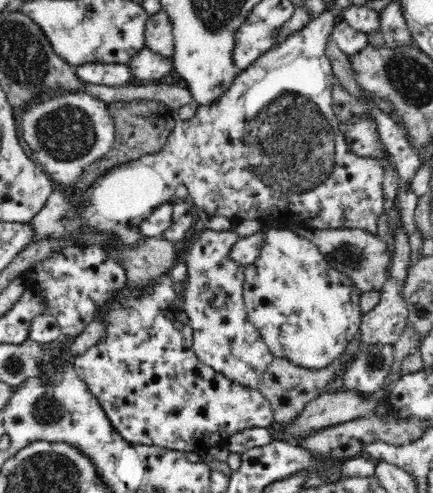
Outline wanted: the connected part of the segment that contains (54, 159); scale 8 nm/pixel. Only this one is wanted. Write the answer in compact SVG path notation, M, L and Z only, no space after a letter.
M62 94L24 112L22 138L32 150L31 159L48 173L56 189L76 191L76 184L86 167L112 150L114 121L103 100L88 94Z

